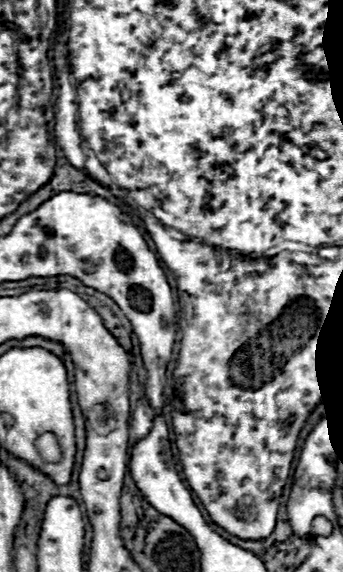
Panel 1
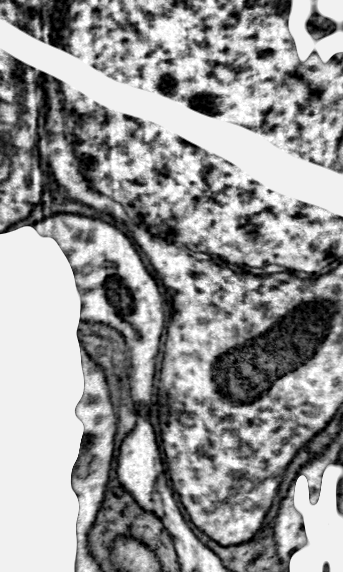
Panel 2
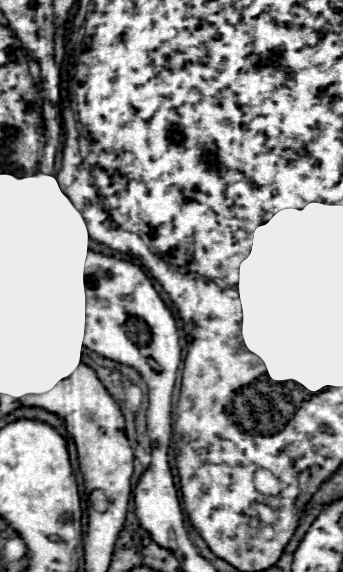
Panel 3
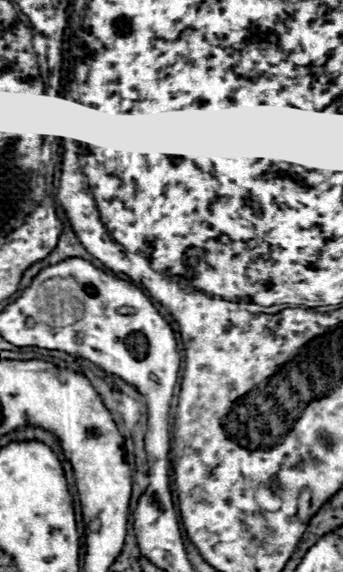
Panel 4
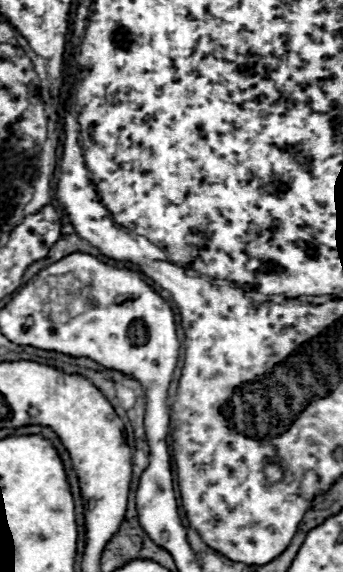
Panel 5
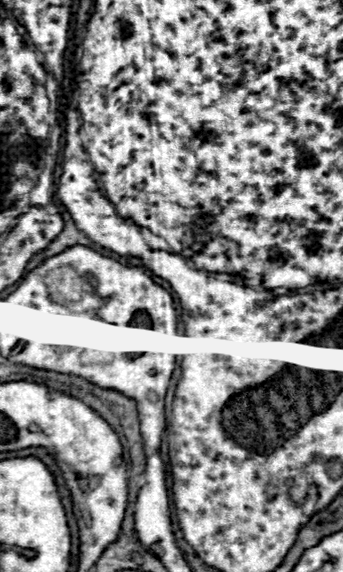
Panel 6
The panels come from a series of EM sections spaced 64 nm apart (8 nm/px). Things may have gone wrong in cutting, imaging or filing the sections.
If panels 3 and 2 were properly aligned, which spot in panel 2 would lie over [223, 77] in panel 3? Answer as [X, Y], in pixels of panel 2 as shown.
[215, 22]

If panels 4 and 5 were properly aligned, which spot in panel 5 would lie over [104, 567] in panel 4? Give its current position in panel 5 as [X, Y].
[105, 543]

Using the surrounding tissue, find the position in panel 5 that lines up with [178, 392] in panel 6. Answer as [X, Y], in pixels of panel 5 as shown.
[180, 383]

